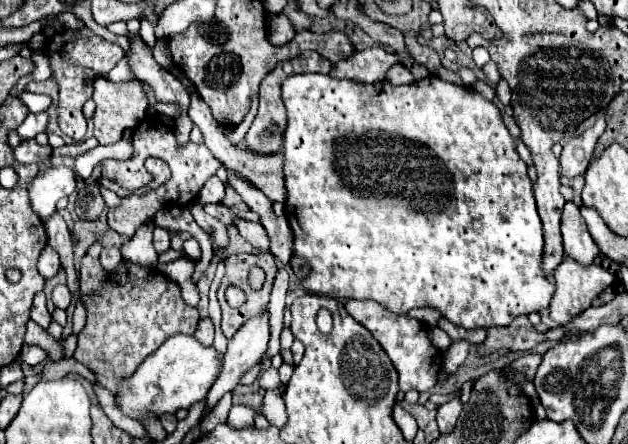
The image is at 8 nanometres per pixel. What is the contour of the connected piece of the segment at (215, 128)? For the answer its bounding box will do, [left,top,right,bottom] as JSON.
[189,96,287,202]

